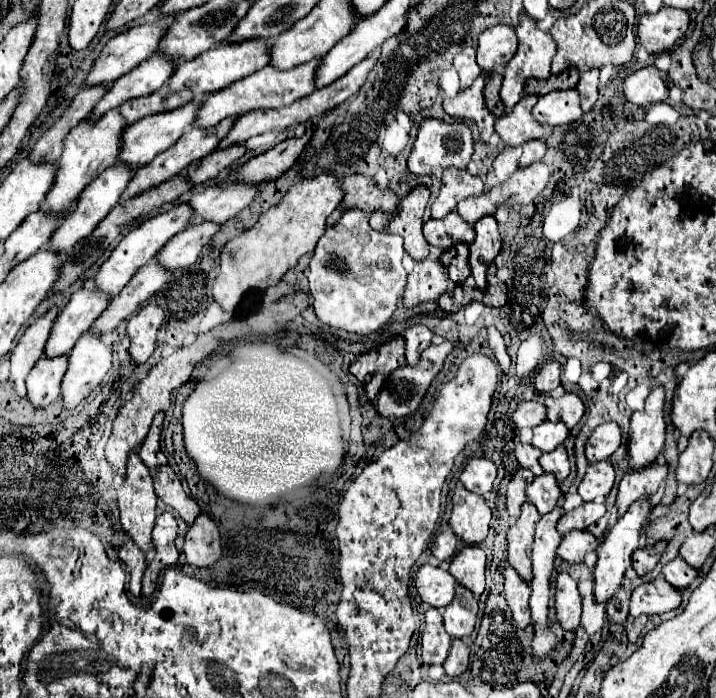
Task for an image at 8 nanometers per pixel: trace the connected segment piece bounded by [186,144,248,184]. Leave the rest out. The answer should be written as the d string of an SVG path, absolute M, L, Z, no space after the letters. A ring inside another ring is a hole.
M232 144L226 150L214 150L212 154L208 154L204 160L198 160L196 164L188 166L186 176L190 178L192 184L202 184L206 180L216 178L216 174L220 174L224 168L232 166L238 158L242 158L246 154L246 146L244 144Z

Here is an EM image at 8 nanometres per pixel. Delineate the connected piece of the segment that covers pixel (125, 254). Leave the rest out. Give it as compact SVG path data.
M182 202L182 204L176 204L172 210L168 212L162 212L150 220L146 220L144 224L140 224L138 228L134 228L132 232L128 232L120 244L112 250L110 258L100 266L98 274L96 274L96 286L100 290L104 290L106 294L110 296L116 296L124 284L128 284L128 280L146 264L150 262L158 252L160 248L172 238L176 236L178 232L182 232L184 228L188 228L188 224L192 222L192 206L188 202Z

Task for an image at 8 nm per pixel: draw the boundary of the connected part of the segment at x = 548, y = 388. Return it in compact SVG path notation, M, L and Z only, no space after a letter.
M548 362L534 378L534 384L536 384L536 390L538 392L552 392L554 388L558 388L562 384L562 366L560 362Z

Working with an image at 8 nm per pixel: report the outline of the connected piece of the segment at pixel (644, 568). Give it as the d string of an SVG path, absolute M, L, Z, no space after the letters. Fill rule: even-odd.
M662 540L658 544L654 544L654 546L644 546L644 548L640 548L640 550L636 550L632 554L632 566L638 572L638 576L644 576L644 574L648 574L648 572L654 570L654 566L658 564L658 560L660 560L666 544L668 542Z

